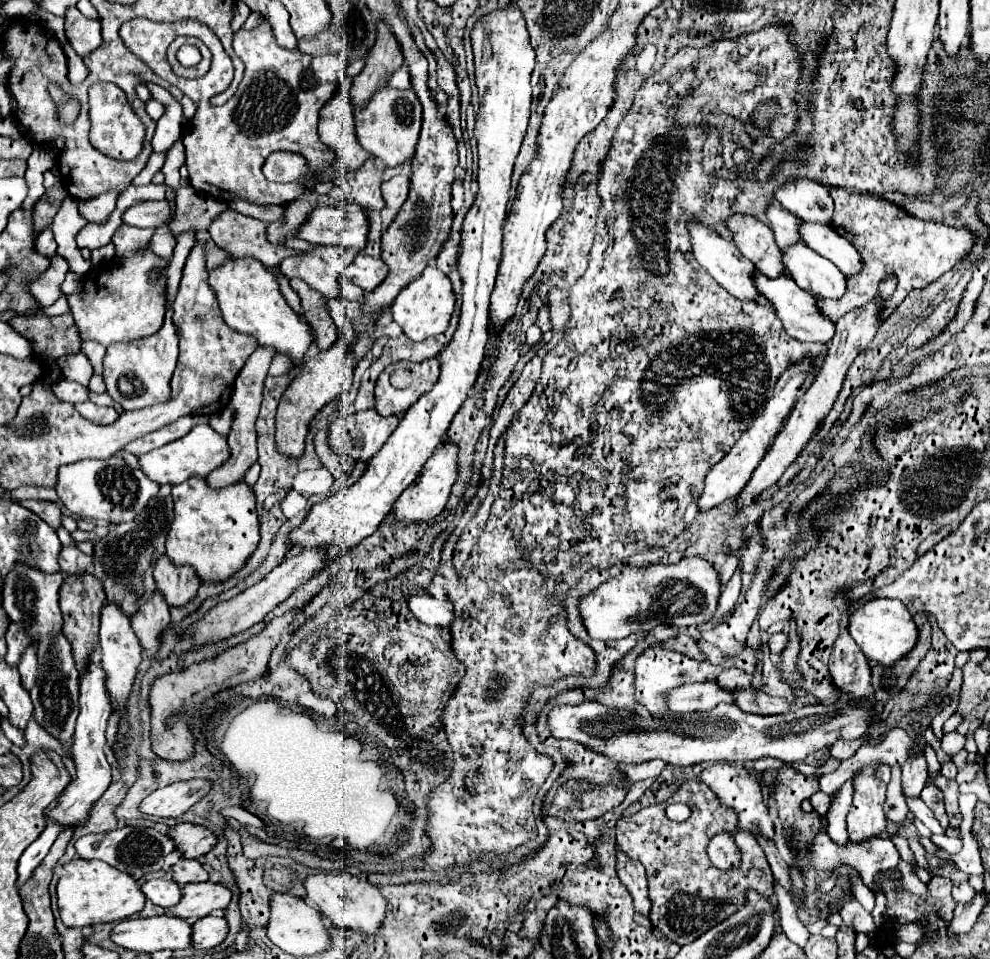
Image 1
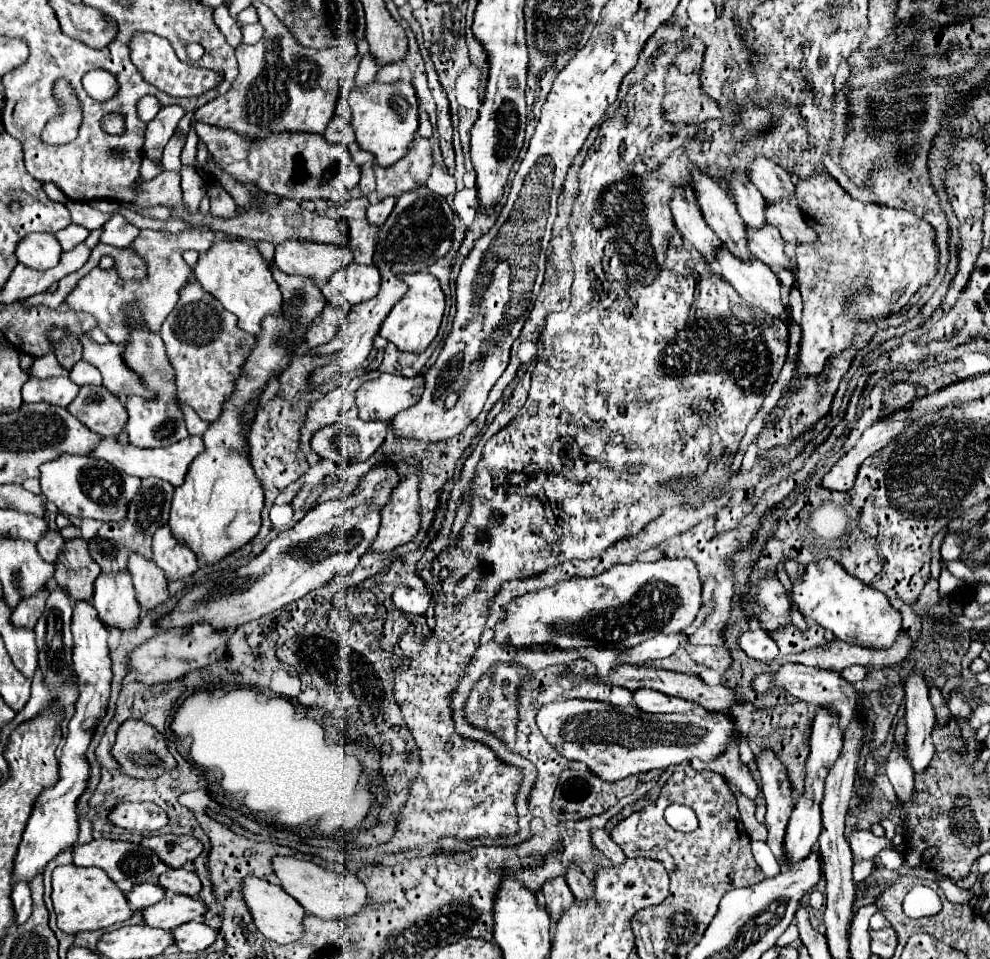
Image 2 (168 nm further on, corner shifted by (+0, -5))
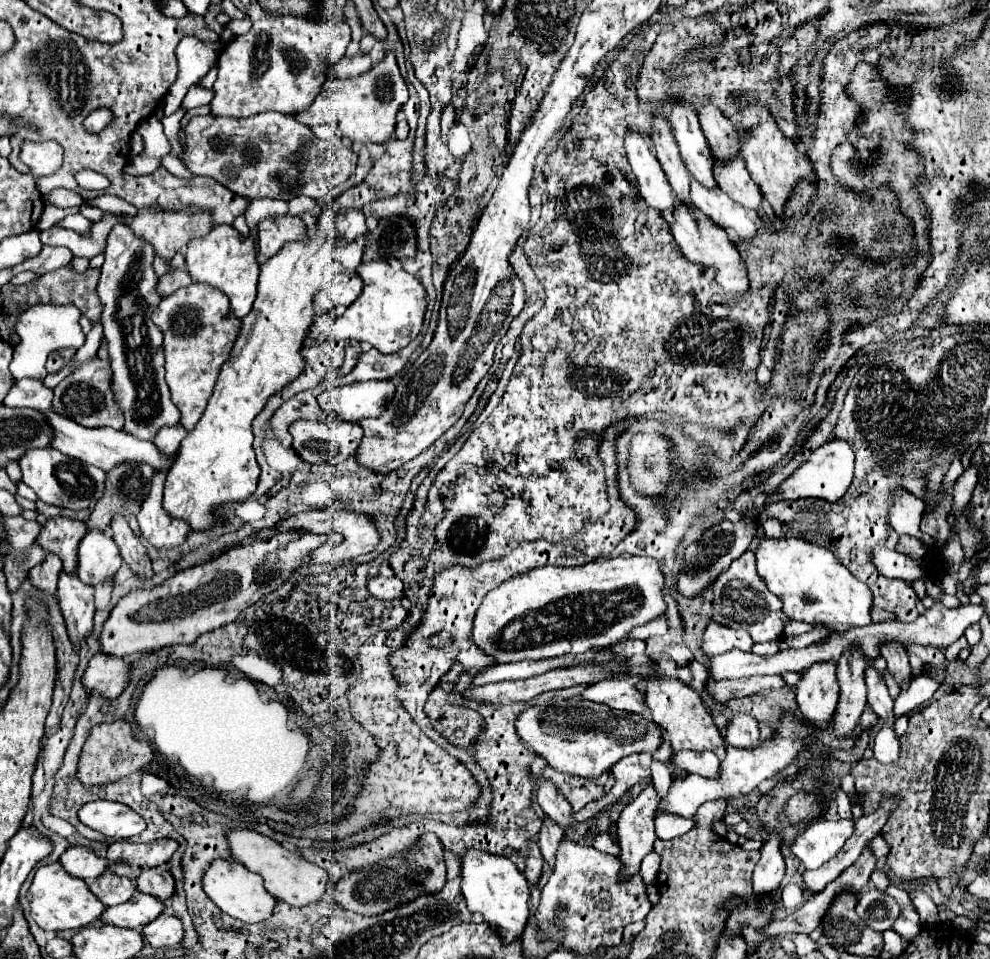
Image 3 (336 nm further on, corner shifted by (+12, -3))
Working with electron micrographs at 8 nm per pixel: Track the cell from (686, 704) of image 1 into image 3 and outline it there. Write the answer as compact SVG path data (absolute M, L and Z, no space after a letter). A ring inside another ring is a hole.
M605 678L605 680L593 682L583 688L581 696L591 702L607 704L609 708L615 708L615 710L649 716L649 708L645 704L643 692L637 688L631 688L631 682L627 680Z

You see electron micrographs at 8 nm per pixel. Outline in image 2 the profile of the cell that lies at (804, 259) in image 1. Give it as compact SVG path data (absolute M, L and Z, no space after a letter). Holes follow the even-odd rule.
M765 226L761 230L749 228L749 250L755 258L765 262L767 266L779 266L785 270L795 270L793 260L785 256L785 242L781 240L781 234L773 226Z

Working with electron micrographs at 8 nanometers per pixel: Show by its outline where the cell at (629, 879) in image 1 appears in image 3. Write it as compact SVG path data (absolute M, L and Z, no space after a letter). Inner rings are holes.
M543 780L543 782L537 784L537 804L559 826L569 828L569 826L575 824L575 820L571 818L571 806L569 806L569 802L563 798L563 794L559 794L559 790L555 790L553 782Z

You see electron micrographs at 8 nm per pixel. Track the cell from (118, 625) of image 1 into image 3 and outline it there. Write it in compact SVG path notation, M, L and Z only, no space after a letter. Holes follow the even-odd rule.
M89 530L77 548L77 576L85 584L99 584L107 578L115 578L121 566L119 548L113 538L101 530Z

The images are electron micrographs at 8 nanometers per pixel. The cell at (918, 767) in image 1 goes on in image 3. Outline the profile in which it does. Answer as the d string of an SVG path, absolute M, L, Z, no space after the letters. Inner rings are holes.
M885 642L885 646L881 646L881 656L887 660L887 670L897 678L901 690L907 690L911 682L911 666L905 646L899 646L899 642Z

